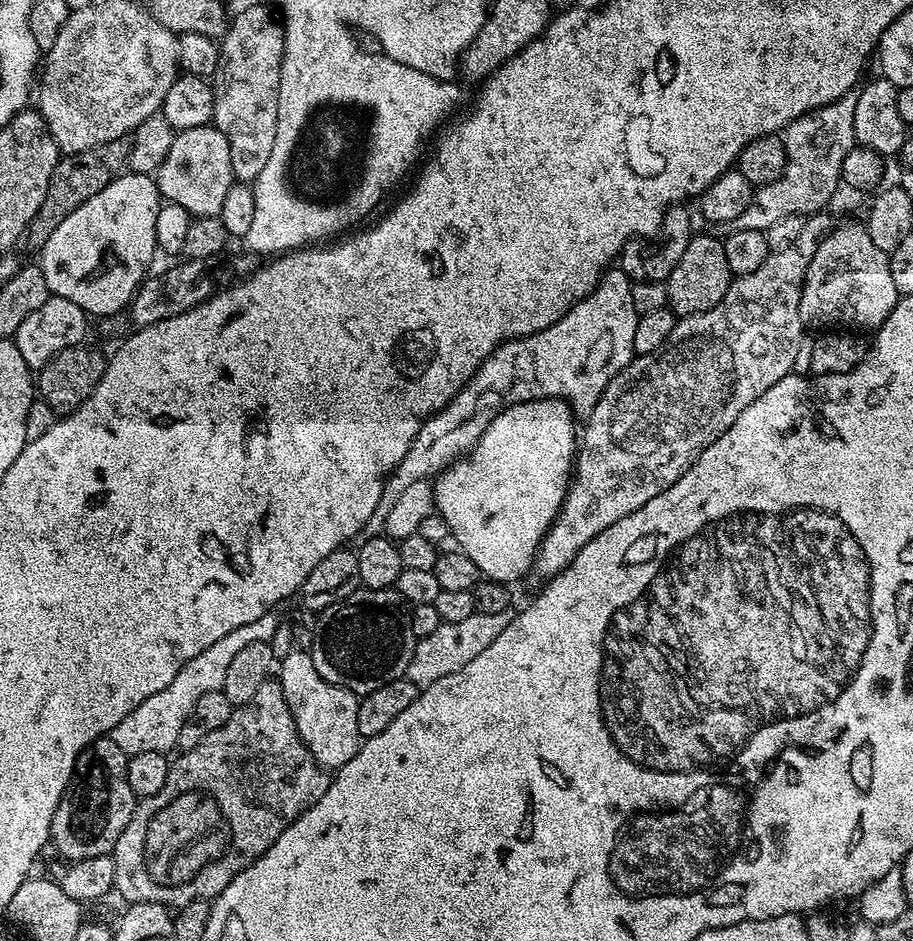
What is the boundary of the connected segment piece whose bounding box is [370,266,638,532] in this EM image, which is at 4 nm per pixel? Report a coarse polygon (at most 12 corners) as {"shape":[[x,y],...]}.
{"shape":[[619,266],[549,328],[499,344],[418,430],[370,514],[480,441],[496,413],[586,418],[636,356]]}

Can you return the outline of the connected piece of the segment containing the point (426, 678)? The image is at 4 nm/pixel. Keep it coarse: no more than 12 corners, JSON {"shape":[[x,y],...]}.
{"shape":[[475,611],[416,641],[418,690],[474,662],[516,616]]}

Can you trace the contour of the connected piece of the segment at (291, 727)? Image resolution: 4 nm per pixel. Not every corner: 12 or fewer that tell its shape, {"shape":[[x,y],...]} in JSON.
{"shape":[[280,681],[168,765],[110,853],[179,910],[326,794]]}

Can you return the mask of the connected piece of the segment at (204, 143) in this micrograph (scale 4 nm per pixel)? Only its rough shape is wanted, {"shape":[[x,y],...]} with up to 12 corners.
{"shape":[[212,124],[177,132],[154,179],[167,203],[219,216],[234,183]]}

